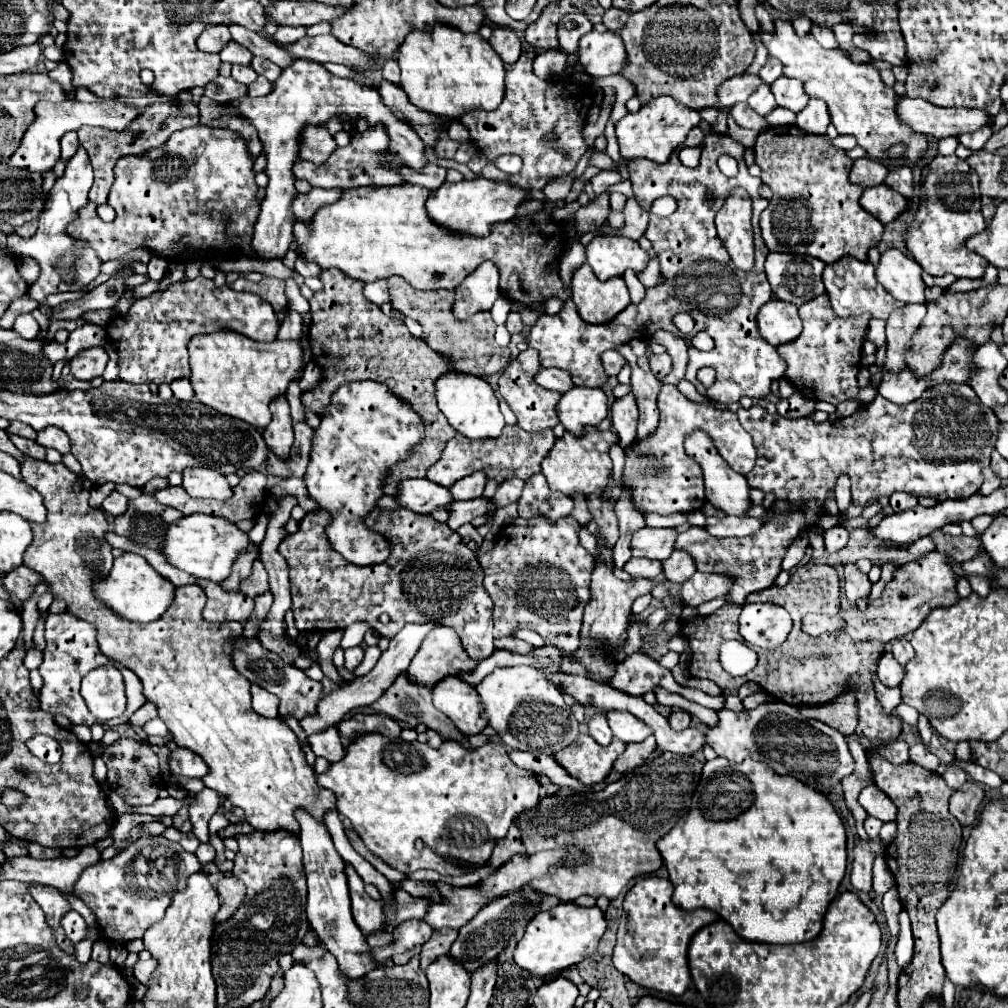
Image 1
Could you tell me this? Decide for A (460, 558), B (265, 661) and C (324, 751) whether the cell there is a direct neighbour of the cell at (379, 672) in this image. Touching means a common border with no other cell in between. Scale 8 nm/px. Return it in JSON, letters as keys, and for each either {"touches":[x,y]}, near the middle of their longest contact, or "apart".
{"A":{"touches":[414,622]},"B":{"touches":[314,710]},"C":{"touches":[322,730]}}

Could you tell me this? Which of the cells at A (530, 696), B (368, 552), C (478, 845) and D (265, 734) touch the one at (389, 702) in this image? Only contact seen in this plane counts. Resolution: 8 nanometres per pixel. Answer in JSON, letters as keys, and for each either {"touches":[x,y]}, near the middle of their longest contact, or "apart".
{"A":"apart","B":"apart","C":{"touches":[459,744]},"D":"apart"}

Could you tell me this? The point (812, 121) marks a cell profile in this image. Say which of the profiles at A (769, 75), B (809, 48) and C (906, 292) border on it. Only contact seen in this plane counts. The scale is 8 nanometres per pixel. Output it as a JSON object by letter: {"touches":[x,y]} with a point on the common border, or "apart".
{"A":"apart","B":{"touches":[826,106]},"C":"apart"}

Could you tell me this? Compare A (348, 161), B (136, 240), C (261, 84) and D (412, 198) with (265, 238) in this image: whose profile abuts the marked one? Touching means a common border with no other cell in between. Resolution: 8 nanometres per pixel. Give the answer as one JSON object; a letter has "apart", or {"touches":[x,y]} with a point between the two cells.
{"A":{"touches":[388,142]},"B":{"touches":[253,232]},"C":{"touches":[263,95]},"D":{"touches":[293,231]}}

